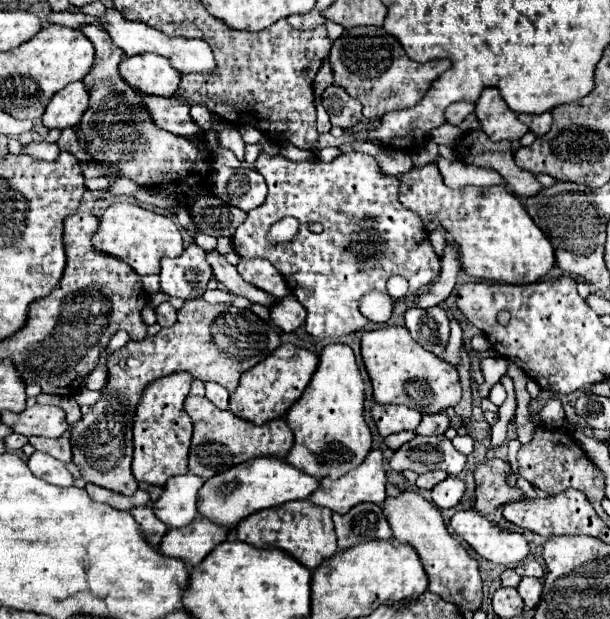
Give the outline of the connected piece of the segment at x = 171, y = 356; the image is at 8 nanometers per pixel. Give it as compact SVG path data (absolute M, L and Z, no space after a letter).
M186 300L184 306L178 310L178 320L170 328L162 328L156 336L146 336L144 340L136 342L130 340L126 346L120 350L112 352L108 356L108 382L106 390L102 390L100 400L90 406L90 410L74 424L70 426L70 442L72 442L72 454L74 454L74 464L80 468L82 478L90 484L132 496L138 490L138 482L132 474L132 452L134 452L134 442L132 442L132 420L136 416L136 408L140 404L140 396L144 388L168 374L174 372L188 372L194 378L202 382L218 382L224 386L228 392L234 392L238 386L240 376L254 368L258 362L262 362L266 356L270 356L276 348L280 346L280 336L264 322L260 320L254 312L250 310L240 310L236 306L212 306L206 300Z

